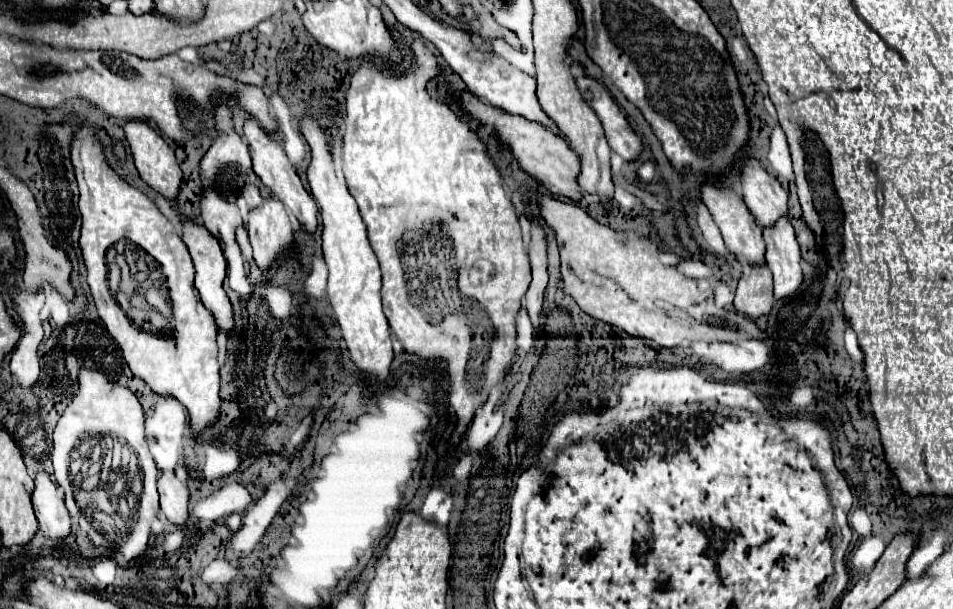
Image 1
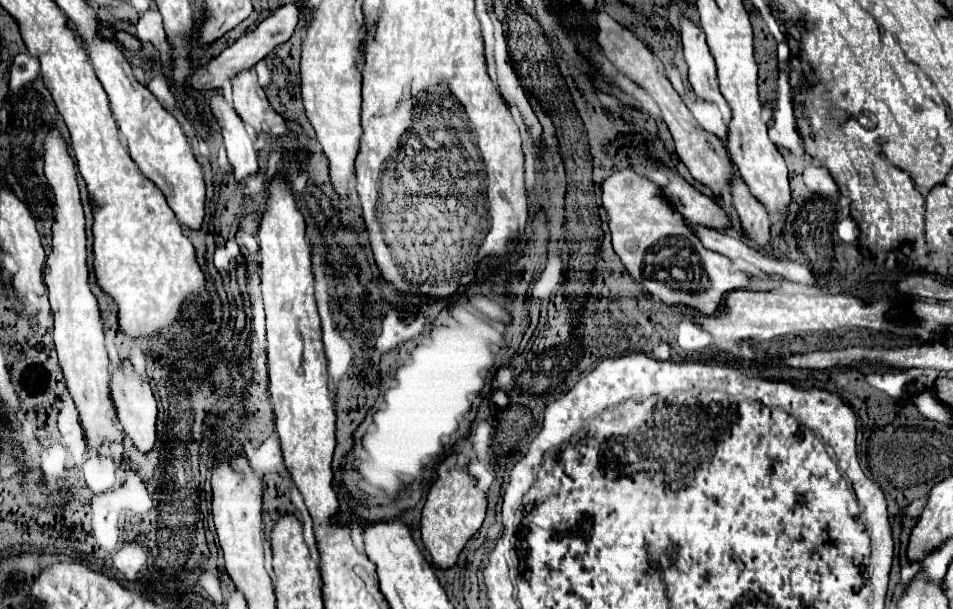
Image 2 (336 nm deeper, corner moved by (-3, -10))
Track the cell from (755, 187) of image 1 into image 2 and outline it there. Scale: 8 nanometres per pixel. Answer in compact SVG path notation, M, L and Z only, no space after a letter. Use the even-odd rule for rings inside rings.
M683 16L679 20L679 28L681 28L681 42L683 42L685 60L689 66L689 82L693 86L695 96L717 104L723 114L723 122L729 124L733 112L731 112L727 100L723 98L723 94L719 92L717 66L715 66L715 58L711 54L711 48L707 44L705 32L701 30L699 24L695 24L687 16Z

